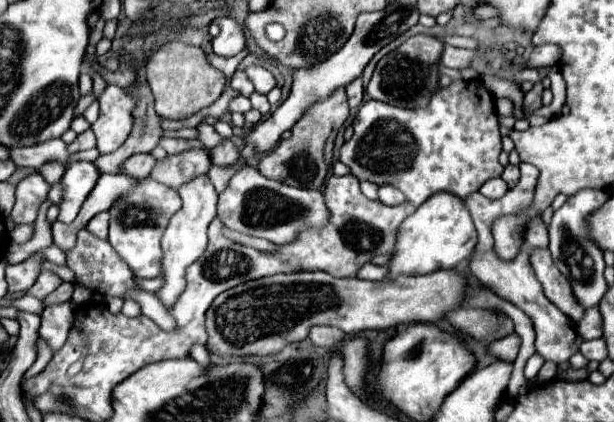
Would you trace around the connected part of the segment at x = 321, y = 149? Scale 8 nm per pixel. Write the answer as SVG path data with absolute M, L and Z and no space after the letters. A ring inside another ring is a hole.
M338 88L324 102L316 102L294 124L292 136L288 140L280 140L280 144L258 162L258 170L266 178L272 178L272 180L278 180L278 182L284 182L290 186L320 188L324 184L326 172L330 170L330 162L326 160L326 142L328 142L328 148L330 146L334 148L334 138L336 138L340 126L344 124L344 120L348 118L348 110L350 108L348 108L344 88Z

